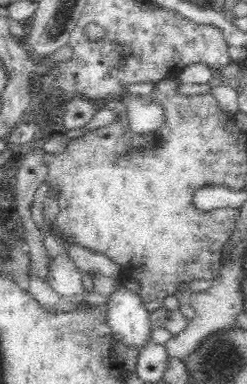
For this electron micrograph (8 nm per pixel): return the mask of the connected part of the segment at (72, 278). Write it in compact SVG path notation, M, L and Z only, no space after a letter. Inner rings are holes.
M63 251L49 263L51 271L48 285L58 295L80 298L84 290L83 273L70 260L67 251Z

